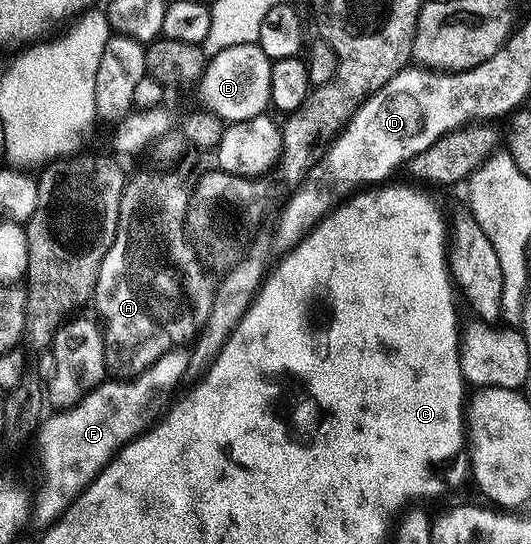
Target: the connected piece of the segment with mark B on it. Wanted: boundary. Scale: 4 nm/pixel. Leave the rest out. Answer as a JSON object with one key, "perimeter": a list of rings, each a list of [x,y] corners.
{"perimeter":[[[260,43],[227,46],[212,53],[206,59],[205,71],[201,73],[199,89],[204,111],[222,122],[234,124],[262,115],[267,108],[267,96],[263,87],[268,85],[266,49]]]}

